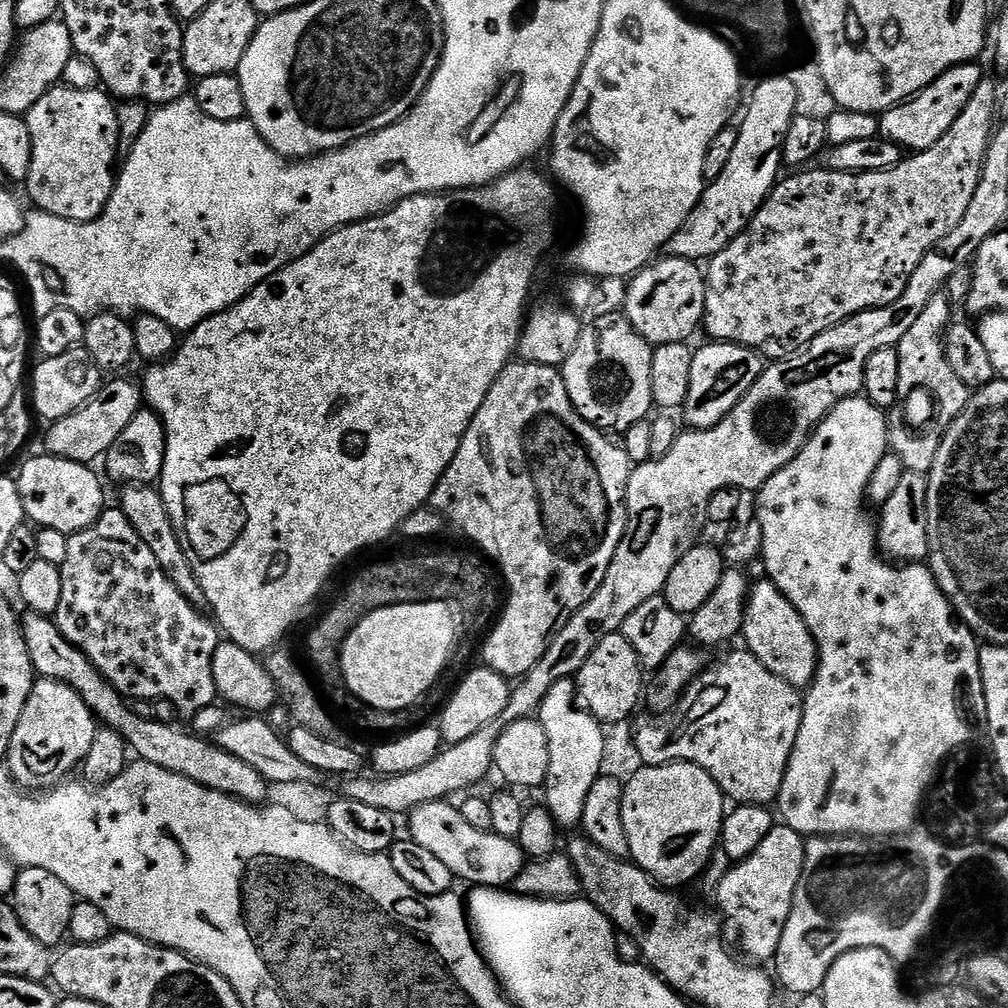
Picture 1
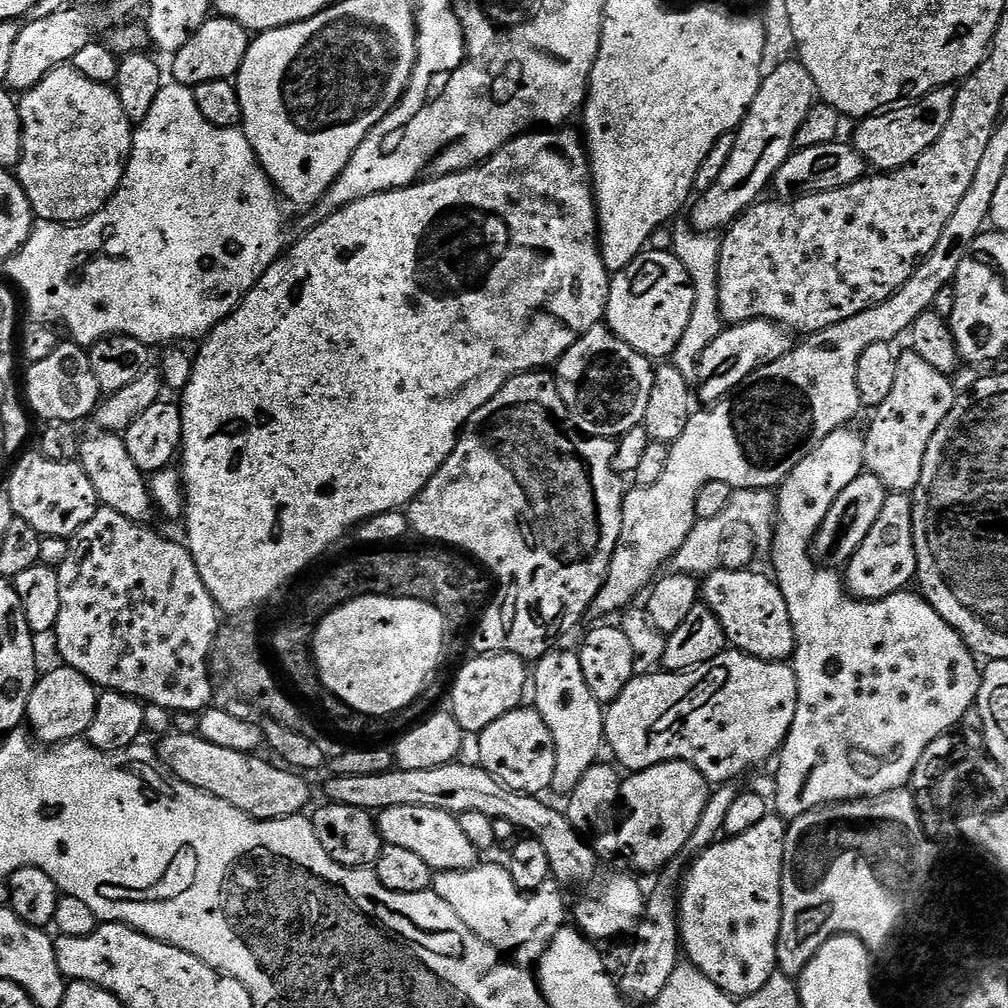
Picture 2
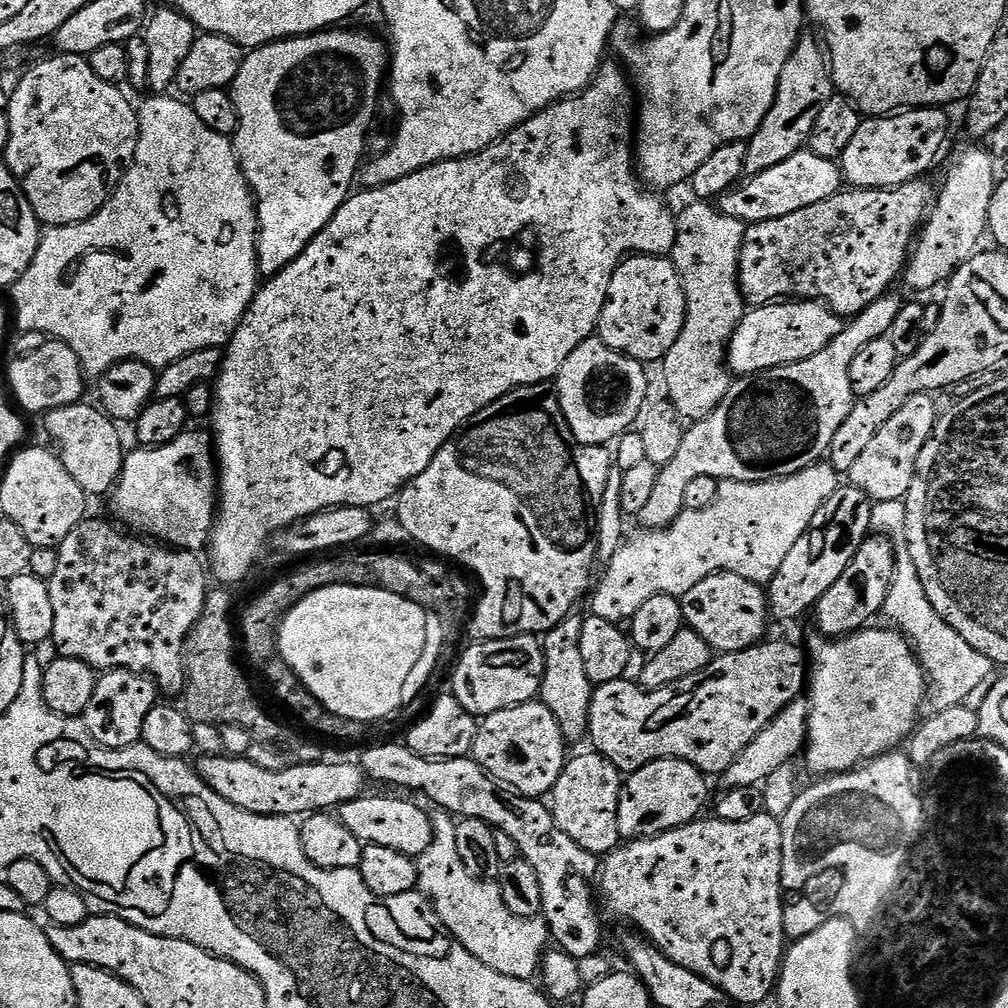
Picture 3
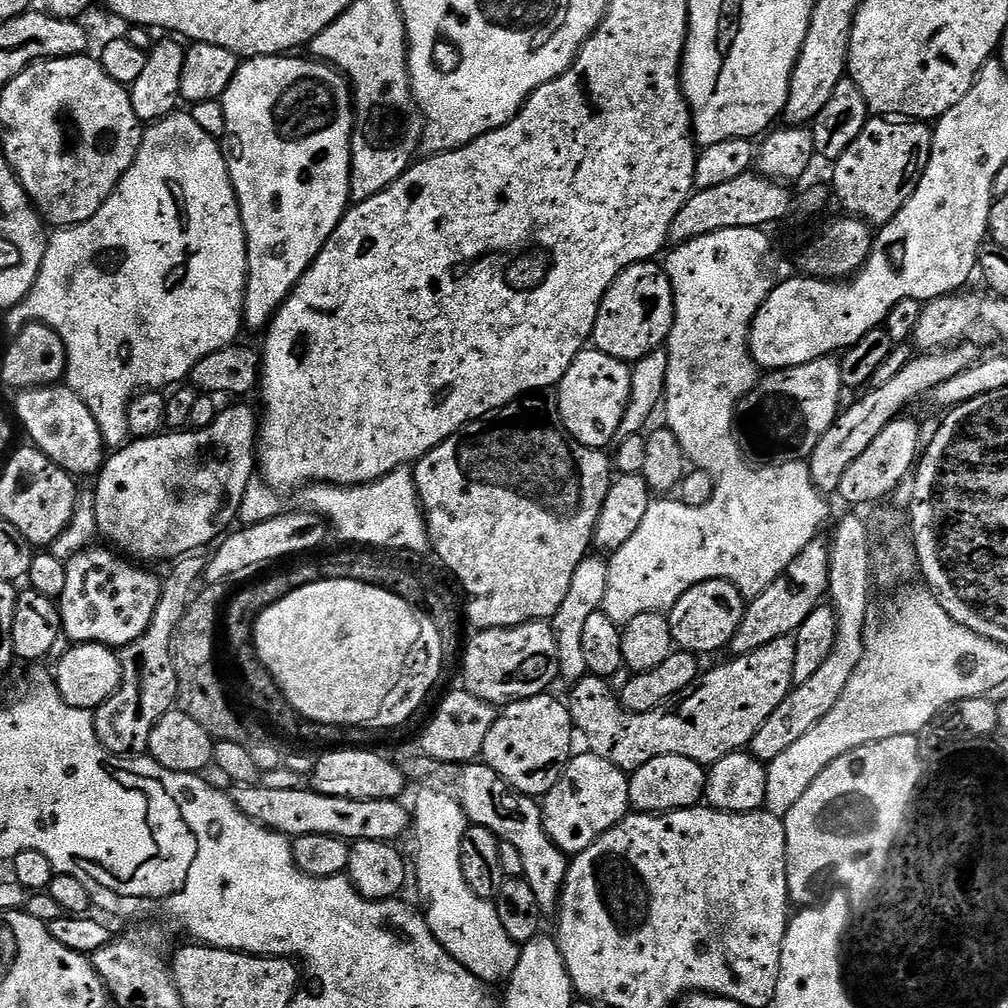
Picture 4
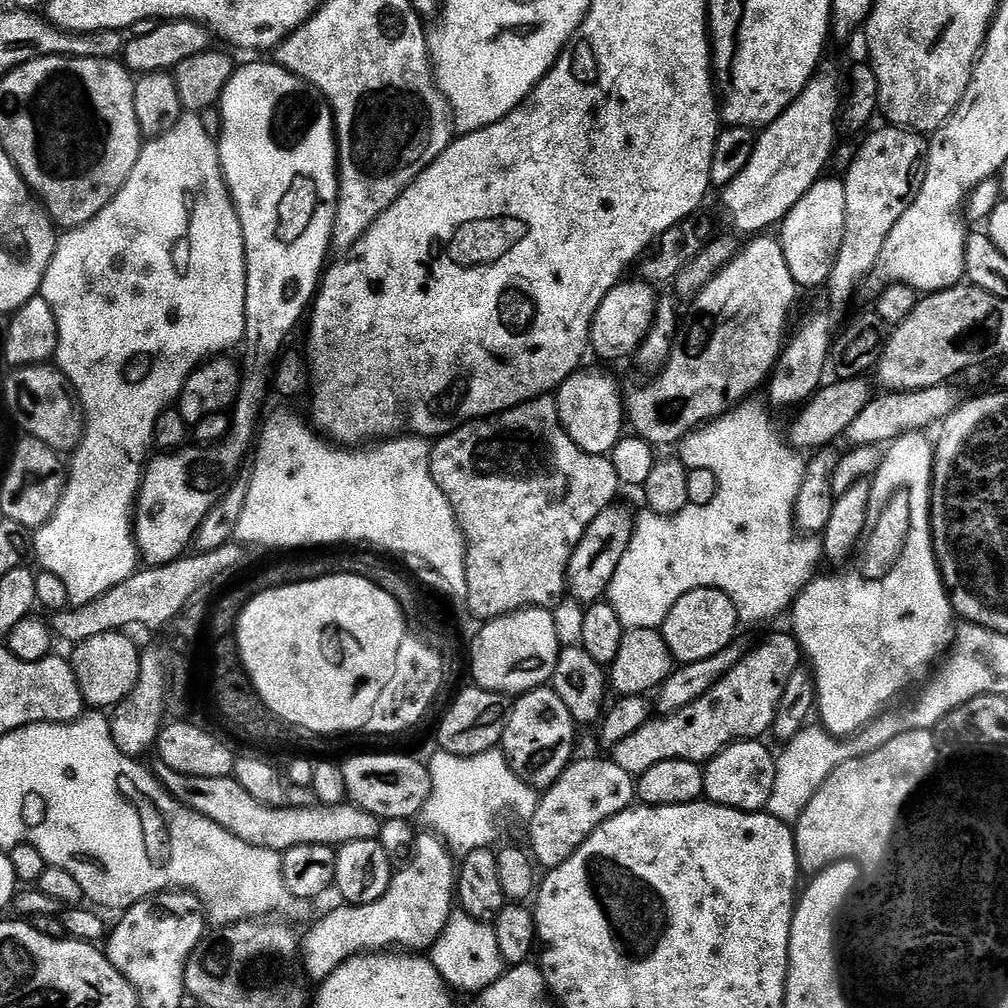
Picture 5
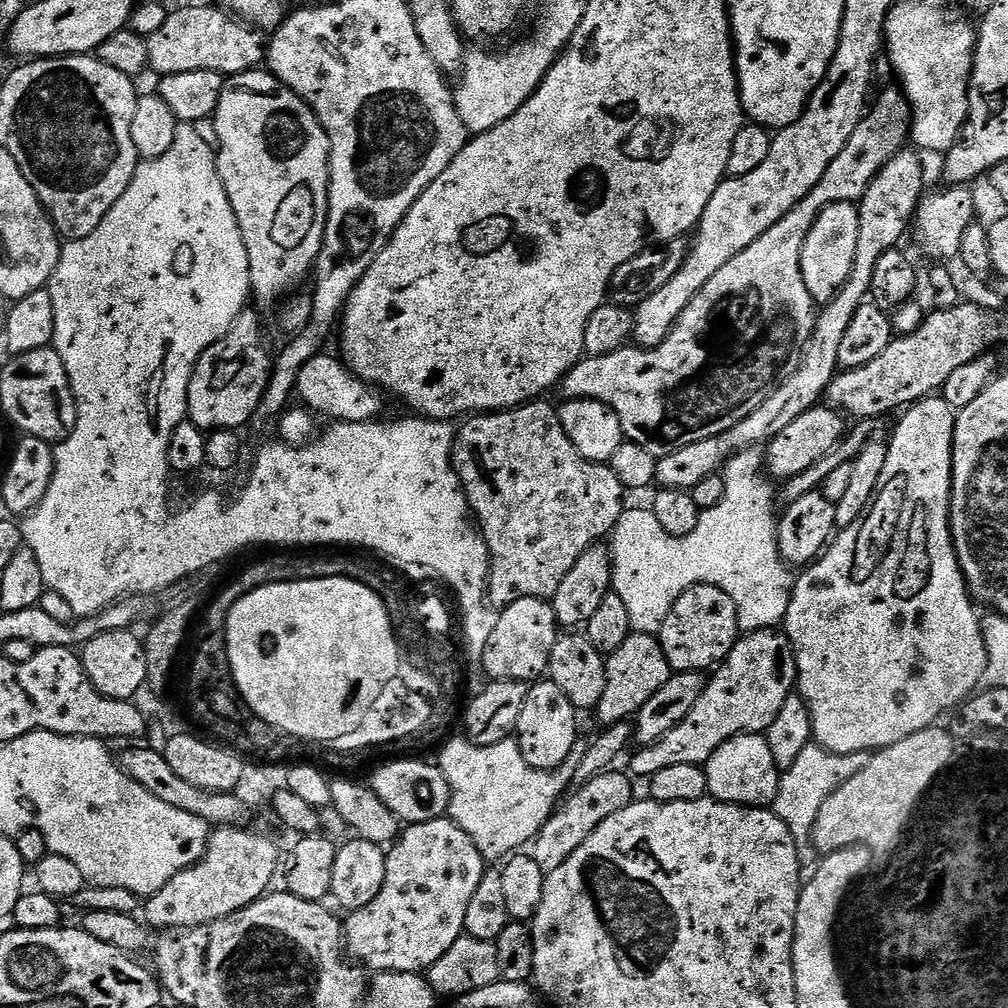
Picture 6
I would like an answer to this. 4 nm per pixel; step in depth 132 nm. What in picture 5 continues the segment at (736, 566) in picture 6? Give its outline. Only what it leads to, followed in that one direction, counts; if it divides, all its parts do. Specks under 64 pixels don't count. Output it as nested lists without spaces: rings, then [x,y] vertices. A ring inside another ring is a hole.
[[[756,398],[745,399],[737,404],[732,411],[708,421],[707,424],[697,428],[694,432],[689,432],[684,437],[682,441],[683,447],[692,448],[692,456],[696,459],[694,460],[695,467],[702,470],[712,470],[719,477],[717,496],[709,505],[689,506],[683,508],[676,516],[659,516],[656,512],[644,510],[641,511],[641,516],[639,513],[635,517],[636,528],[632,531],[630,546],[626,546],[626,554],[622,554],[622,562],[618,562],[618,570],[614,570],[614,578],[610,582],[606,593],[607,604],[614,606],[614,614],[618,614],[618,622],[622,622],[625,630],[634,628],[663,629],[666,614],[670,614],[670,610],[674,610],[674,602],[678,602],[678,598],[682,598],[682,594],[690,594],[690,590],[698,590],[699,588],[722,590],[730,598],[730,602],[734,602],[736,619],[741,625],[760,624],[763,620],[772,620],[775,616],[782,615],[783,612],[785,615],[791,609],[796,595],[803,592],[805,586],[817,575],[818,569],[816,567],[822,564],[822,544],[815,535],[798,534],[796,527],[796,499],[798,498],[798,490],[802,490],[806,460],[805,457],[800,457],[803,455],[796,448],[789,446],[784,440],[783,442],[780,441],[779,434],[772,429],[772,420],[768,417],[767,410],[756,401]]]

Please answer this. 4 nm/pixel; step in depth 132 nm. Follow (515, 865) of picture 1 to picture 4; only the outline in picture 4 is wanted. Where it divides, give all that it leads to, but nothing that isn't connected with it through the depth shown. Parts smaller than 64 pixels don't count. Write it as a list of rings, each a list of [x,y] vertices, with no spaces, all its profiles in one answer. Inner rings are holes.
[[[236,786],[231,789],[230,797],[240,812],[253,820],[255,824],[261,824],[271,832],[281,832],[283,836],[295,838],[306,834],[326,834],[337,836],[339,840],[355,842],[357,840],[387,840],[399,841],[399,836],[409,831],[410,816],[400,805],[399,799],[395,800],[351,800],[350,798],[338,798],[337,796],[321,796],[319,792],[313,792],[307,787],[292,790],[270,790],[261,786]]]

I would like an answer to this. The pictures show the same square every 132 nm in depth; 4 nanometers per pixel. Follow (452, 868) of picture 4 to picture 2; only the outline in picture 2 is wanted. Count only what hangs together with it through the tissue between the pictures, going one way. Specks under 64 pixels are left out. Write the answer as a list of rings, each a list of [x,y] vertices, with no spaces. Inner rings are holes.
[[[477,866],[453,872],[436,872],[432,877],[431,891],[436,892],[438,898],[450,902],[450,907],[458,913],[458,918],[462,918],[462,922],[466,922],[466,926],[470,926],[470,930],[474,930],[478,938],[482,938],[502,954],[516,952],[515,963],[521,966],[531,965],[531,960],[532,963],[539,961],[541,954],[548,949],[550,941],[558,934],[558,930],[566,924],[564,896],[560,893],[561,885],[555,879],[549,878],[543,886],[533,892],[522,892],[504,866],[500,868]]]

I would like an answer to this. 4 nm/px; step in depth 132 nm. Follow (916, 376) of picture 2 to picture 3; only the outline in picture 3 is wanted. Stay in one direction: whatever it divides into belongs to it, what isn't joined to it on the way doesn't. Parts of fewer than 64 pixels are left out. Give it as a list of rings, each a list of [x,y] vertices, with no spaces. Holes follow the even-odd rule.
[[[928,394],[911,396],[902,410],[898,410],[898,414],[894,414],[894,418],[890,418],[890,422],[886,422],[886,426],[882,426],[882,430],[878,430],[874,438],[870,438],[870,443],[866,445],[866,450],[862,450],[858,462],[854,462],[854,466],[850,466],[846,473],[847,483],[851,487],[862,490],[877,504],[904,500],[907,497],[914,482],[922,446],[926,446],[936,428],[938,411],[936,412],[936,404],[932,400],[935,399]]]

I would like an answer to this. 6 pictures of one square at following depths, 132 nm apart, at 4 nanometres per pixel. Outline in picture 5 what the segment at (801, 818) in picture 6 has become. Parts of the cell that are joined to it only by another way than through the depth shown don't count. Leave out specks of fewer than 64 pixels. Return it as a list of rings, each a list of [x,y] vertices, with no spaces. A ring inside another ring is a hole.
[[[809,727],[799,736],[783,745],[784,753],[776,756],[776,777],[774,790],[766,809],[769,816],[778,818],[783,824],[792,826],[806,810],[810,798],[824,785],[824,779],[840,764],[852,759],[854,749],[844,738],[826,738],[823,727]],[[812,728],[812,729],[811,729]],[[809,731],[809,732],[808,732]],[[828,739],[828,740],[824,740]]]

